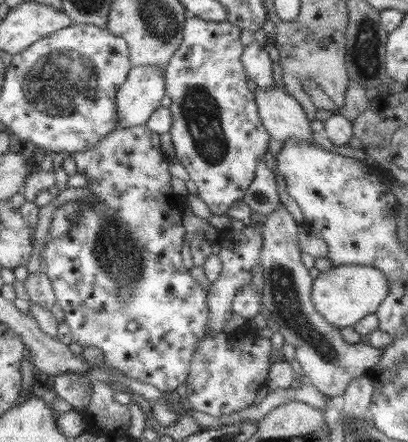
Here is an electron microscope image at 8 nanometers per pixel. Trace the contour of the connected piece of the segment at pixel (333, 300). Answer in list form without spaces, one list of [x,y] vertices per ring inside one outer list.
[[[358,264],[331,265],[328,270],[318,273],[313,279],[310,299],[326,322],[341,329],[351,327],[357,320],[376,312],[390,290],[391,284],[384,273],[374,267]]]

